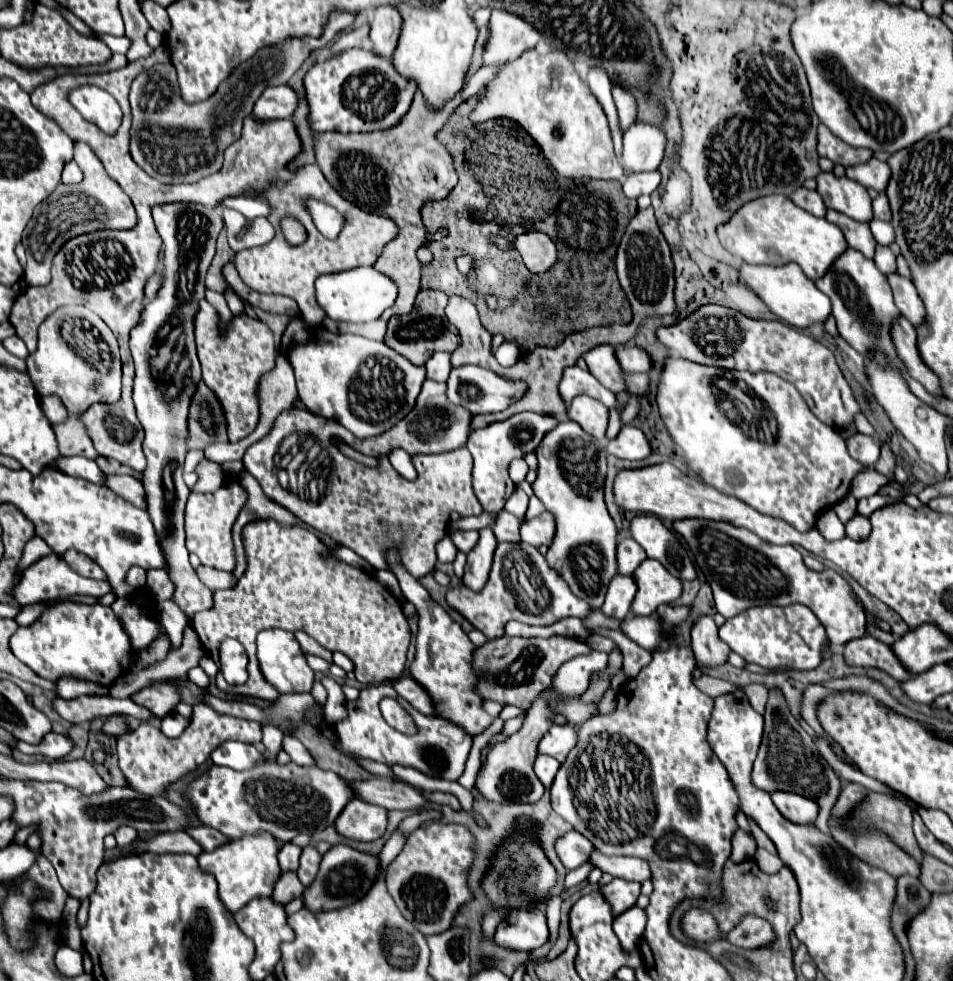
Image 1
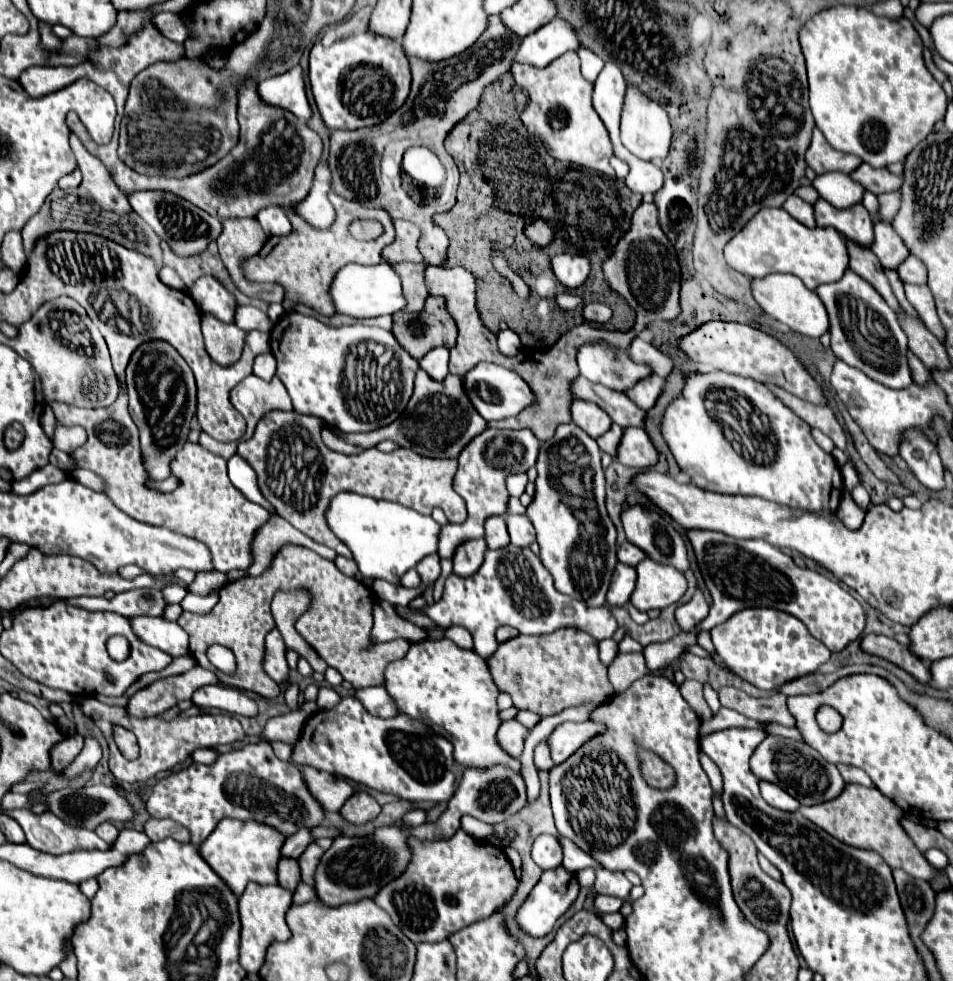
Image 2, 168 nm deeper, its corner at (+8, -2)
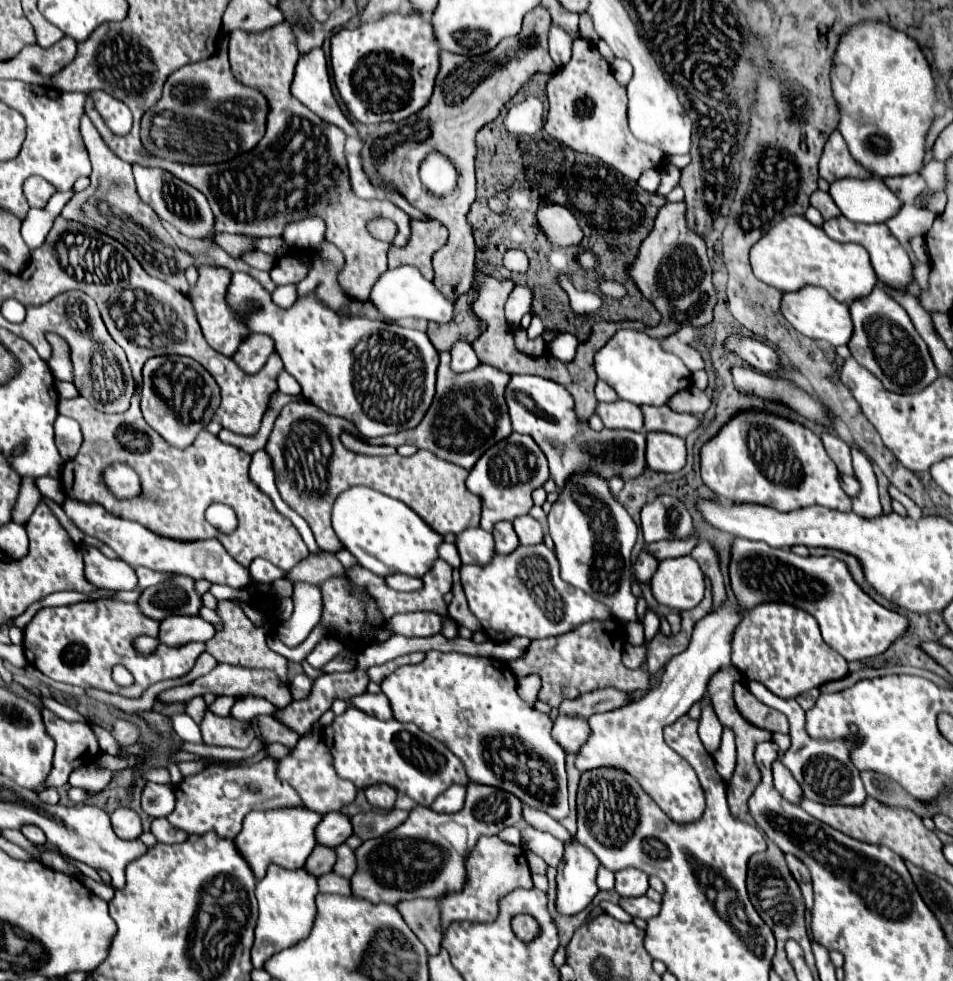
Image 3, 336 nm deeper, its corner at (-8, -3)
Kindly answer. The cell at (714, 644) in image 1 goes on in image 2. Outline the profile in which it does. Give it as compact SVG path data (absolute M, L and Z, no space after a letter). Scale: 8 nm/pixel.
M700 587L696 589L694 597L686 605L680 605L676 609L676 621L682 631L694 629L698 625L698 621L702 621L706 615L708 615L708 603L706 603Z

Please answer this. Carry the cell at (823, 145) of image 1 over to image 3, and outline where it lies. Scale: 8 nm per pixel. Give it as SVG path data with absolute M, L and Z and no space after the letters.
M834 130L824 146L822 158L820 158L820 176L828 182L834 182L838 178L872 178L872 174L868 174L868 170L864 170L860 166L860 162L856 162L852 158L852 154L848 154L848 146L842 138L842 134L838 130Z

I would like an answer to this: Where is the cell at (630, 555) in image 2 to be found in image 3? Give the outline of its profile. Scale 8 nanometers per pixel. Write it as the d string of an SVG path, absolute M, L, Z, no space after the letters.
M698 534L686 540L662 540L662 542L652 542L646 546L646 552L652 554L656 560L666 560L666 558L678 558L690 554L694 544L698 542Z

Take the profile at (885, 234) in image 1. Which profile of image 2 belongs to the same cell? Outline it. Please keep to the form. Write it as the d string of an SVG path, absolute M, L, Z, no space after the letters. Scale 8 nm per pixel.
M876 223L874 237L876 237L876 241L872 243L872 251L878 255L882 267L896 271L898 265L910 255L908 247L896 235L892 225L888 225L888 223Z

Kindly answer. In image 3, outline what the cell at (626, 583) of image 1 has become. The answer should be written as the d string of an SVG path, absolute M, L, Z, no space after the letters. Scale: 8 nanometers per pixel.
M642 552L642 554L638 556L636 564L634 564L634 580L636 580L636 582L640 582L640 584L650 582L652 574L656 572L656 568L658 568L658 560L656 560L656 558L652 558L650 554Z

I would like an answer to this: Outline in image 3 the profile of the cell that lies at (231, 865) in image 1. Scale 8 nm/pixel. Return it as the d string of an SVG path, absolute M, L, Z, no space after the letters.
M292 808L292 810L268 810L268 812L250 812L244 818L240 834L234 838L236 848L240 850L242 858L248 860L250 870L254 870L256 880L262 880L266 874L266 868L270 864L284 866L288 870L302 868L308 854L316 846L314 840L314 828L320 822L320 814L304 808Z

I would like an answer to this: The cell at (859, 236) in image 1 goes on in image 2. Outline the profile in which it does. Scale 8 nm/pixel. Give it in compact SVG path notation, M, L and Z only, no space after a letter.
M846 241L846 245L850 251L850 269L856 275L860 275L862 279L866 279L884 297L884 301L898 313L900 305L890 289L890 283L884 275L884 269L882 269L878 257L870 249L856 249L856 245L852 245L850 241Z

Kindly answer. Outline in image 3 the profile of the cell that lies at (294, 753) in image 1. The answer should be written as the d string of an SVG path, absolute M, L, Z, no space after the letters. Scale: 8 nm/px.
M352 704L344 714L334 718L328 732L322 730L322 736L324 734L332 738L330 754L338 776L354 782L356 788L388 784L416 800L420 806L430 806L452 784L468 786L470 782L464 764L460 764L460 758L456 758L444 742L406 722L382 722L362 710L356 710Z

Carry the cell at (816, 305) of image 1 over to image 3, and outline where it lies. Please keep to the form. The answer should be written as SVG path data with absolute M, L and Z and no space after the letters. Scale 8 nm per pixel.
M802 286L796 292L784 292L782 302L780 302L784 318L804 336L814 338L814 340L828 340L832 346L842 346L848 344L852 336L852 320L848 306L844 302L834 300L824 288L820 286Z

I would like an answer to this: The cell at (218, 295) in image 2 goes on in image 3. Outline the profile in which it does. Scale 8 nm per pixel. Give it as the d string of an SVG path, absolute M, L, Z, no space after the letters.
M242 272L232 274L232 280L226 290L226 302L240 318L244 318L250 332L260 334L262 330L264 334L272 336L276 352L284 362L284 370L290 372L302 386L306 402L318 406L332 416L346 418L358 428L364 438L410 430L420 424L426 410L430 408L434 398L438 352L428 340L426 332L360 316L342 318L324 304L320 304L314 296L304 296L296 300L288 310L282 310L272 302L270 294L260 286L260 282Z

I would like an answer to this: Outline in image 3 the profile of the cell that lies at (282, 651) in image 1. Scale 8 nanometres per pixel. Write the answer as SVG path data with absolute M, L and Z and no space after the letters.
M296 584L292 598L294 598L292 618L286 622L280 622L276 628L278 638L290 648L306 640L306 636L318 624L322 614L322 594L318 586Z

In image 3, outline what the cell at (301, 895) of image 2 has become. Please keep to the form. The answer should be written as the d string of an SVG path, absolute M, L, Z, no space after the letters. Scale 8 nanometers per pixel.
M328 872L318 878L318 890L324 894L350 894L350 880L340 878L334 872Z

